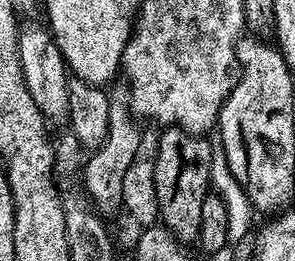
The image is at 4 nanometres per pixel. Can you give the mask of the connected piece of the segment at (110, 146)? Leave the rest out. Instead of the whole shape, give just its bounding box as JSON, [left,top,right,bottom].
[80,83,141,209]

